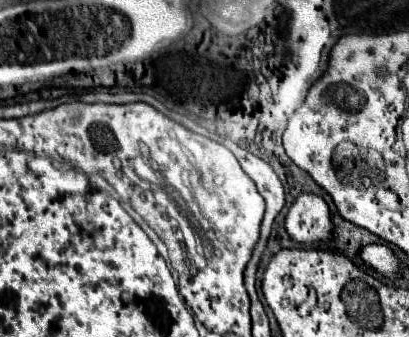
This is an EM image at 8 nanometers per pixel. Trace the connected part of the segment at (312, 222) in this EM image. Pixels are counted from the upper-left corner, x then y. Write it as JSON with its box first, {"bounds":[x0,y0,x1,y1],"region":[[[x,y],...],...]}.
{"bounds":[285,194,333,244],"region":[[[299,194],[285,216],[285,230],[299,244],[327,240],[333,224],[325,200],[317,194]]]}

